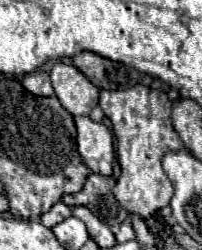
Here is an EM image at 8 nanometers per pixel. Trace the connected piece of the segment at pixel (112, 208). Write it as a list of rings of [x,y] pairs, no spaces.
[[[90,173],[84,187],[82,187],[82,191],[78,191],[76,195],[66,195],[62,201],[66,205],[70,205],[70,207],[84,205],[96,217],[100,217],[104,223],[108,223],[110,227],[118,227],[126,219],[120,219],[118,201],[116,201],[116,197],[112,193],[114,183],[116,181],[112,177]]]

